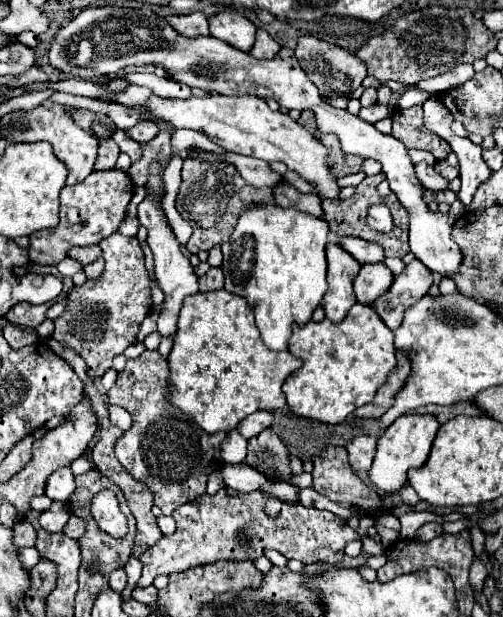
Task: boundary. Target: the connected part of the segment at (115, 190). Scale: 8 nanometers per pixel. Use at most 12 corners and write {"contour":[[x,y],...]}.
{"contour":[[93,171],[59,195],[59,225],[29,235],[29,261],[61,263],[71,247],[119,229],[133,183]]}

